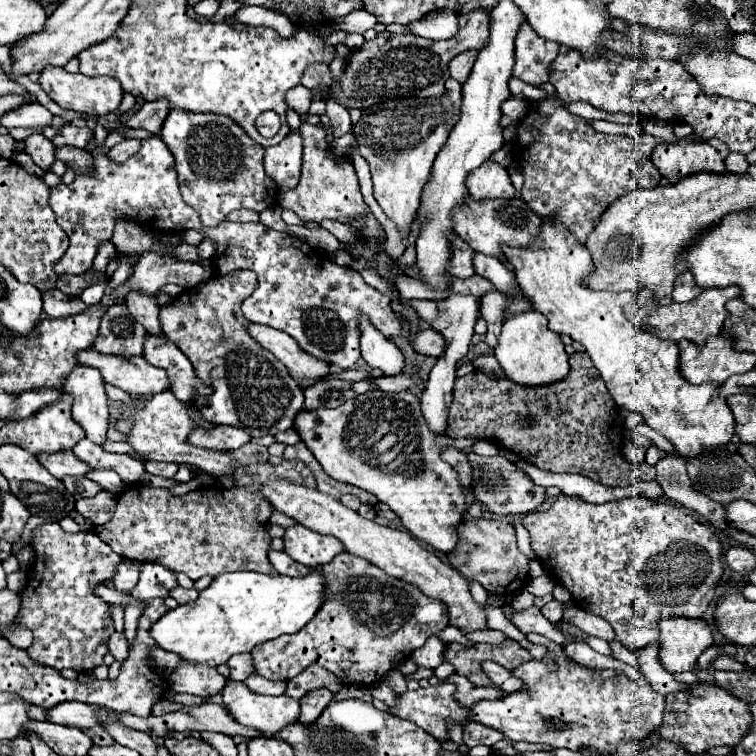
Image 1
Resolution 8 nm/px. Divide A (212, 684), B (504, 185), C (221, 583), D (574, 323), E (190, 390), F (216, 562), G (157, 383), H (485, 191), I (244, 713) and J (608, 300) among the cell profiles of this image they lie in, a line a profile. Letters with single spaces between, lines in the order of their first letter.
A
B H
C
D J
E
F
G
I

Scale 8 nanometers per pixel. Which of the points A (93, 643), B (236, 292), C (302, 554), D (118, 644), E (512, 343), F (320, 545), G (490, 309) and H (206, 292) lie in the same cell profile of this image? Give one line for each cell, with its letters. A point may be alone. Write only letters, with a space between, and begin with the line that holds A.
A
B H
C F
D
E
G

